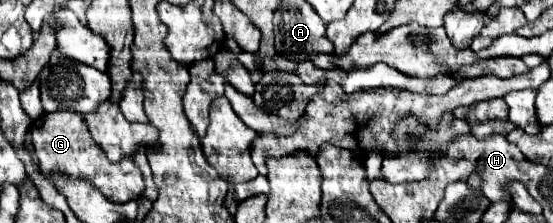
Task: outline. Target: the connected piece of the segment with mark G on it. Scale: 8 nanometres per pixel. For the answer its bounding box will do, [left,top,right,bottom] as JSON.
[32,113,144,203]

